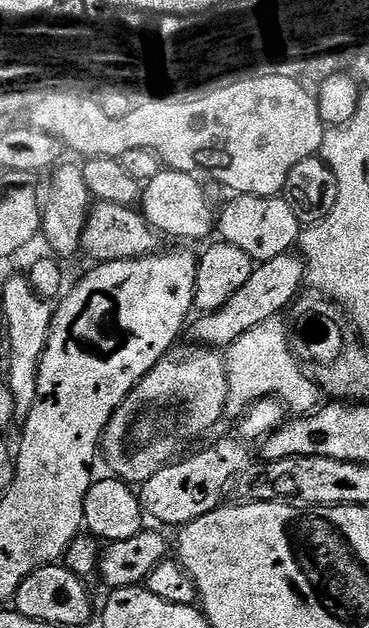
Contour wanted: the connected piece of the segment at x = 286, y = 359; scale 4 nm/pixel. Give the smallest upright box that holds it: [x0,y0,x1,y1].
[226,318,318,414]

